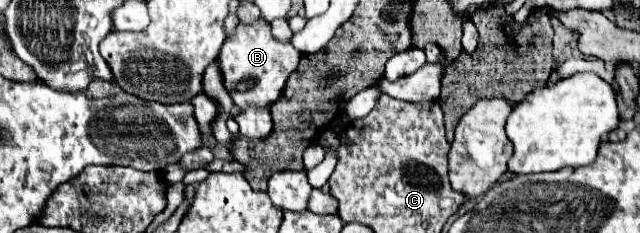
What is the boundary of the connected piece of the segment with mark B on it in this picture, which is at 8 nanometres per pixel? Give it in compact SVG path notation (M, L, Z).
M258 19L256 23L250 25L238 23L234 33L226 37L222 51L218 55L218 67L222 73L224 87L238 109L244 109L248 105L270 107L270 103L274 103L280 97L290 73L296 71L300 57L302 53L296 51L290 43L282 43L274 39L270 31L270 23Z

